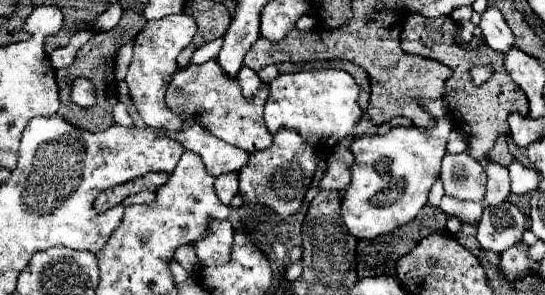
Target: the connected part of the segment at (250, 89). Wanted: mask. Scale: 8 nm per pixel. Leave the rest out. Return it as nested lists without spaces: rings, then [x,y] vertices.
[[[242,67],[240,73],[238,73],[238,83],[240,83],[240,89],[242,89],[242,95],[246,99],[252,99],[258,91],[258,87],[262,87],[262,79],[258,77],[258,73],[250,67]]]

